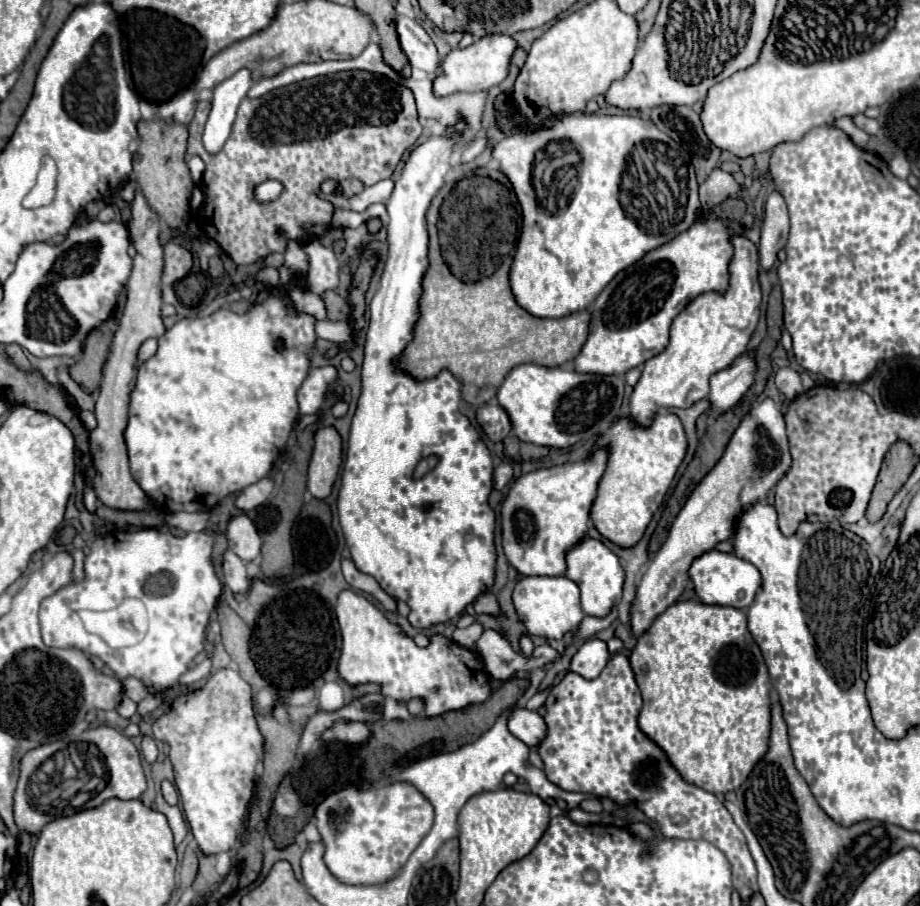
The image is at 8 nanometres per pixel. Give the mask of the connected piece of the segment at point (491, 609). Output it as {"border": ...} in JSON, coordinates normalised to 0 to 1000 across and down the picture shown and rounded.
{"border":[[[529,652],[529,655],[521,657],[521,659],[516,661],[514,670],[516,670],[516,674],[518,674],[521,679],[523,679],[523,677],[529,677],[529,679],[536,679],[536,681],[542,681],[542,679],[545,679],[542,666],[540,666],[540,661],[536,659],[536,655],[534,655],[534,652]]]}

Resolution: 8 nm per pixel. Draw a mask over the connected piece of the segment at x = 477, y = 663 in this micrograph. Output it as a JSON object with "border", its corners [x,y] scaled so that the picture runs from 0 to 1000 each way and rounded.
{"border":[[[384,652],[368,655],[364,679],[373,703],[368,745],[379,756],[412,754],[414,765],[432,774],[460,769],[462,789],[466,791],[484,785],[499,785],[532,769],[532,743],[527,741],[525,727],[510,716],[490,710],[482,701],[471,701],[468,712],[464,716],[455,716],[451,708],[438,701],[432,690],[423,688],[403,663]]]}

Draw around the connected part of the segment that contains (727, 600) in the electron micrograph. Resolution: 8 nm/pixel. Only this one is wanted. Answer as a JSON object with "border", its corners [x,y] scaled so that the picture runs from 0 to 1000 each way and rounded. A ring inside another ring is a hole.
{"border":[[[773,606],[773,608],[760,613],[751,621],[749,639],[751,639],[753,650],[762,666],[799,670],[799,672],[812,672],[818,666],[823,650],[827,648],[827,635],[825,635],[823,626],[818,626],[810,617],[799,615],[797,610],[784,610],[779,606]],[[803,655],[805,655],[805,661],[803,661]]]}

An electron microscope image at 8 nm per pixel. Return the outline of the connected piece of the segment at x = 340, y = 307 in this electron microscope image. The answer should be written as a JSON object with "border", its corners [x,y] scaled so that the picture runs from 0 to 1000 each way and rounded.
{"border":[[[353,321],[353,323],[349,326],[349,330],[353,332],[355,350],[358,350],[360,354],[377,354],[377,352],[379,352],[377,330],[368,328],[364,321]]]}

